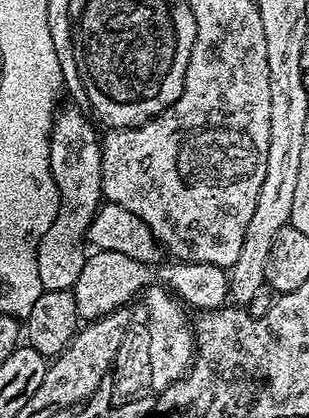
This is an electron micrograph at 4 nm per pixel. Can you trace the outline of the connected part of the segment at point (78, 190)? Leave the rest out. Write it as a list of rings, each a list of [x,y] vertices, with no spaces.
[[[73,104],[65,105],[61,105],[53,117],[52,135],[50,136],[50,172],[54,176],[54,184],[58,188],[58,196],[60,197],[58,216],[54,216],[54,224],[50,224],[50,228],[46,228],[46,236],[42,236],[42,240],[36,246],[38,280],[42,280],[46,290],[73,289],[86,257],[84,246],[88,229],[94,220],[94,216],[100,211],[104,192],[102,172],[100,171],[102,168],[101,139],[98,134],[96,138],[96,130],[92,127],[93,119],[85,111],[80,110],[79,107]]]

